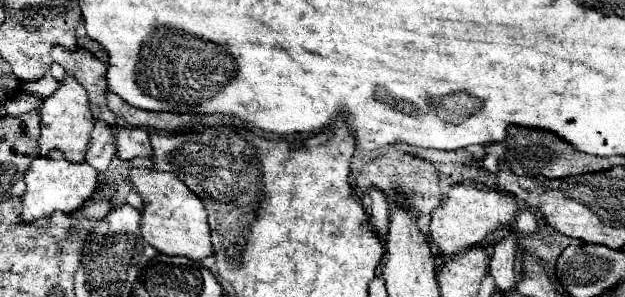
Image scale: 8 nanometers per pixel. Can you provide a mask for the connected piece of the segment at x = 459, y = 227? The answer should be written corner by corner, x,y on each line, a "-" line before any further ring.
458,183
448,189
446,199
430,215
430,241
442,255
456,255
484,241
484,237
500,227
506,227
516,213
512,195
486,187
482,183

